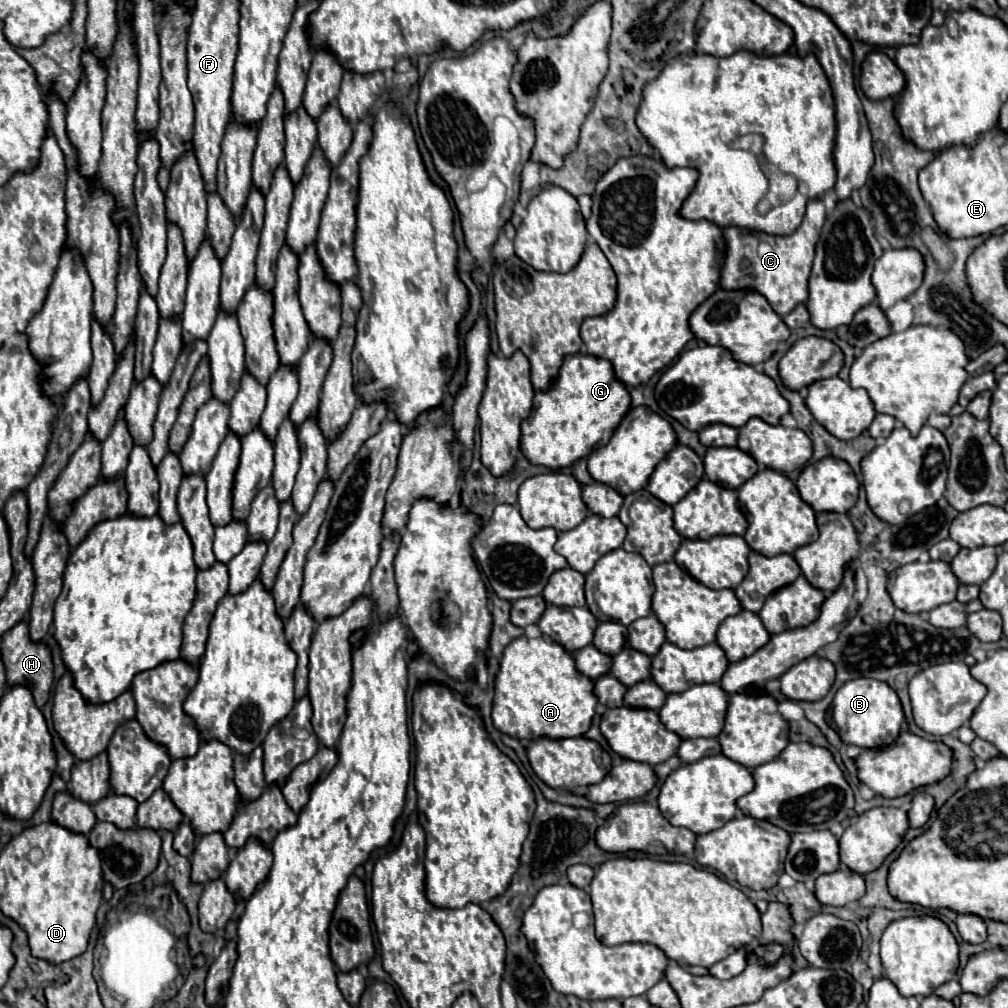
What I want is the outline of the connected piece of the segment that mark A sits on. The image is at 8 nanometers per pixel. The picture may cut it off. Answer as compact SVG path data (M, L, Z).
M518 637L504 649L500 671L496 675L496 693L492 709L494 727L500 729L502 733L508 733L510 737L516 737L520 741L534 741L538 737L548 739L582 737L590 729L592 717L596 715L596 705L598 697L594 693L594 681L578 671L574 657L556 641L548 637L540 639Z

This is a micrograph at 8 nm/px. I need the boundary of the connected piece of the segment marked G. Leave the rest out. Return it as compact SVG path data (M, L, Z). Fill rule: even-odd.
M568 355L548 393L534 395L530 417L522 423L522 453L530 463L550 469L570 467L574 461L588 457L598 445L606 445L628 413L632 397L626 385L616 377L612 363L594 355Z

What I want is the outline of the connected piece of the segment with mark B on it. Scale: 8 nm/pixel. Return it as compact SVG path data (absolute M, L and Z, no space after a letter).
M860 677L846 681L838 689L828 717L834 721L834 727L838 729L838 735L842 737L844 743L876 749L876 747L888 747L890 743L896 741L900 725L904 721L904 711L898 693L888 683Z

